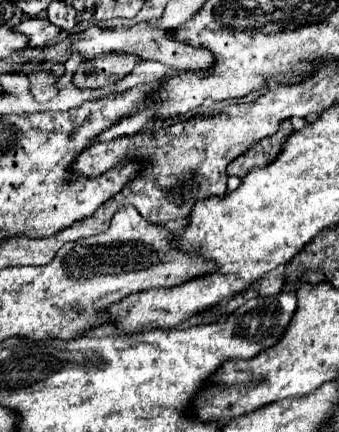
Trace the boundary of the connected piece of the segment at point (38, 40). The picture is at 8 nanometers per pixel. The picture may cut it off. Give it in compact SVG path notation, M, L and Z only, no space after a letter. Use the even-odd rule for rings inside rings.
M29 18L17 24L19 32L25 32L25 36L29 36L29 46L31 48L41 48L45 44L55 42L55 38L59 38L61 28L51 24L47 18Z

